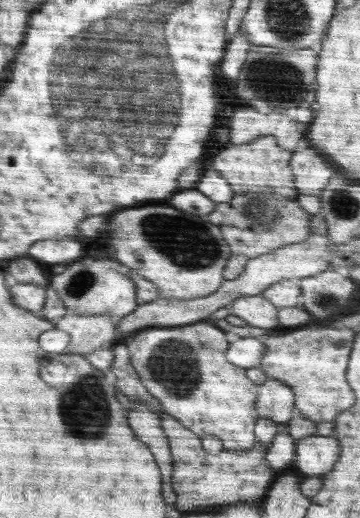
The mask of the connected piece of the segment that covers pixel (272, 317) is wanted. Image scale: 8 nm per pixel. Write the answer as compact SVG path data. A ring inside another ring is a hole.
M260 294L239 297L231 305L227 305L226 308L229 314L241 317L251 327L281 330L279 308Z

